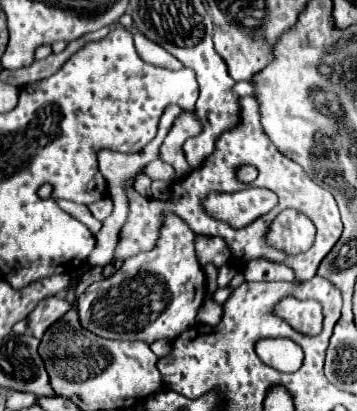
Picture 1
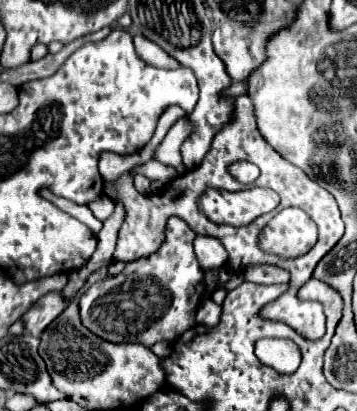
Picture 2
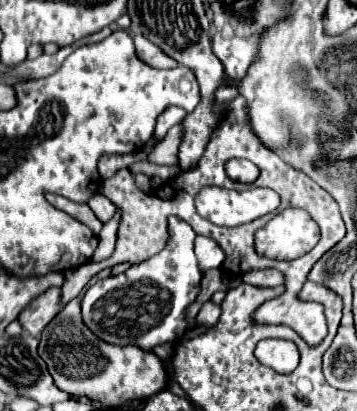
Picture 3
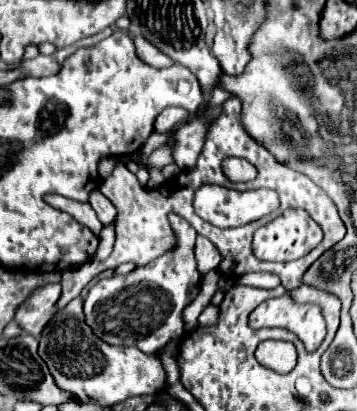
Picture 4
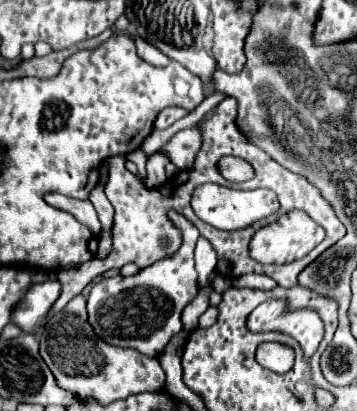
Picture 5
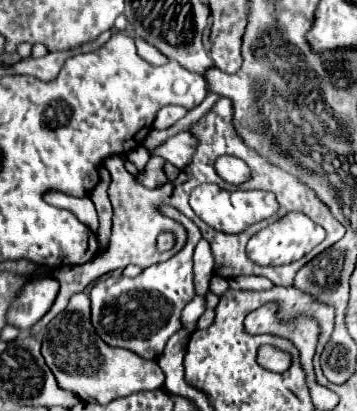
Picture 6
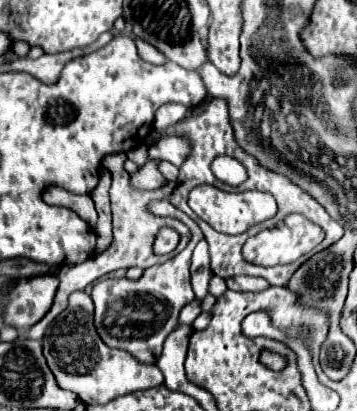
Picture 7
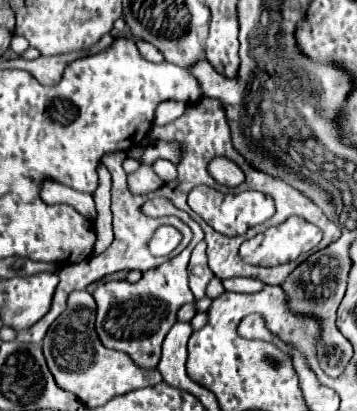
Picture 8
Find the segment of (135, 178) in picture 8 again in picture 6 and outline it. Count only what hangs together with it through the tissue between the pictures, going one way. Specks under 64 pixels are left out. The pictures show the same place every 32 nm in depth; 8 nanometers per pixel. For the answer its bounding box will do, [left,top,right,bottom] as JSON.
[136,156,168,188]

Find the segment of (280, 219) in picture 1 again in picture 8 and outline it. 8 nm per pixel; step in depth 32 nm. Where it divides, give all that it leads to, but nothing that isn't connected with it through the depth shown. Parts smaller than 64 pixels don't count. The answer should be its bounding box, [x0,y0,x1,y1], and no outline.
[240,216,320,266]

